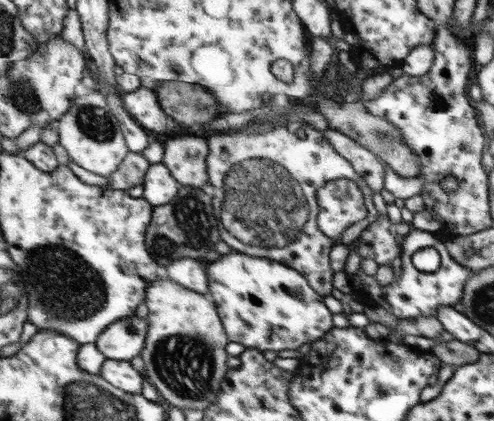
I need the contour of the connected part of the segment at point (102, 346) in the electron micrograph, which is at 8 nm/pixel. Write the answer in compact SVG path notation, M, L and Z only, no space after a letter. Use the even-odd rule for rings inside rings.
M129 316L115 322L97 342L99 349L117 361L133 361L148 344L151 322L149 317Z

